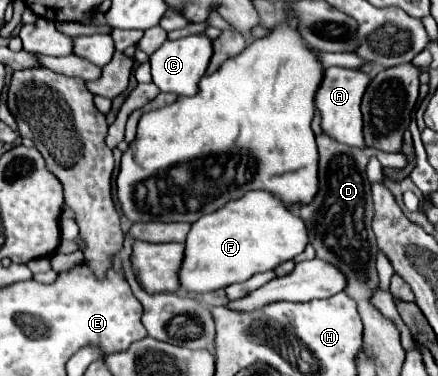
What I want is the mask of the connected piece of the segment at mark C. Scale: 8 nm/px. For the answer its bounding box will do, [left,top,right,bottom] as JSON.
[151,35,213,97]

